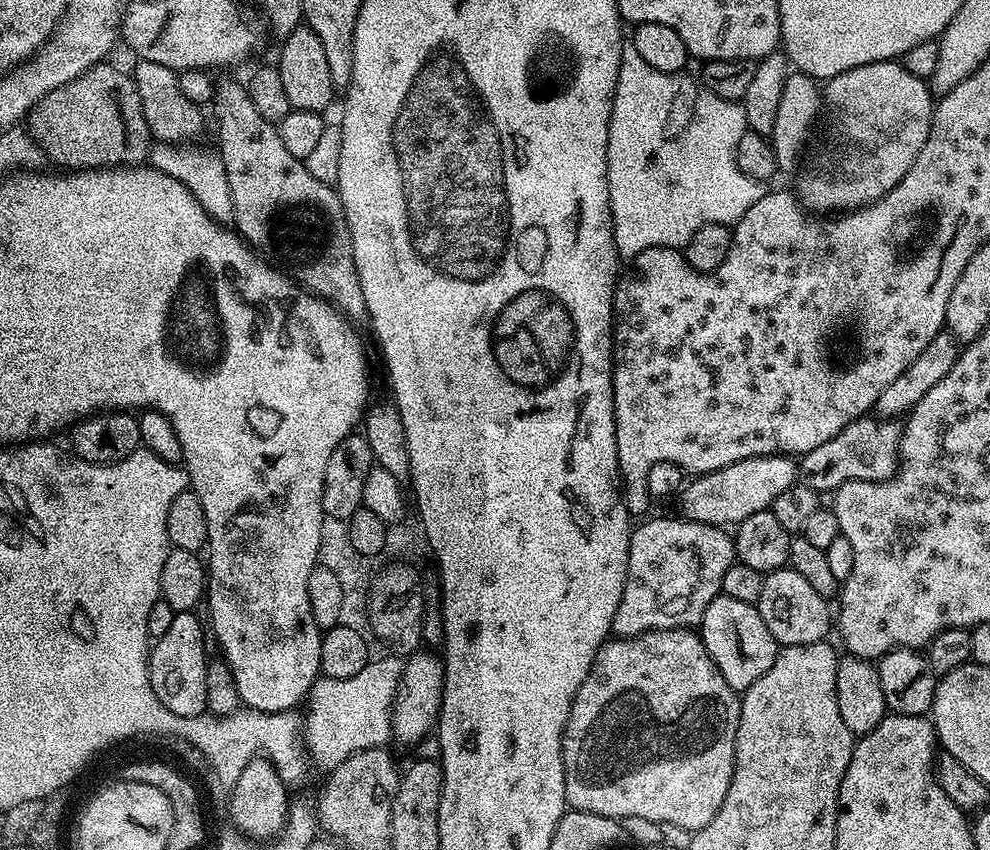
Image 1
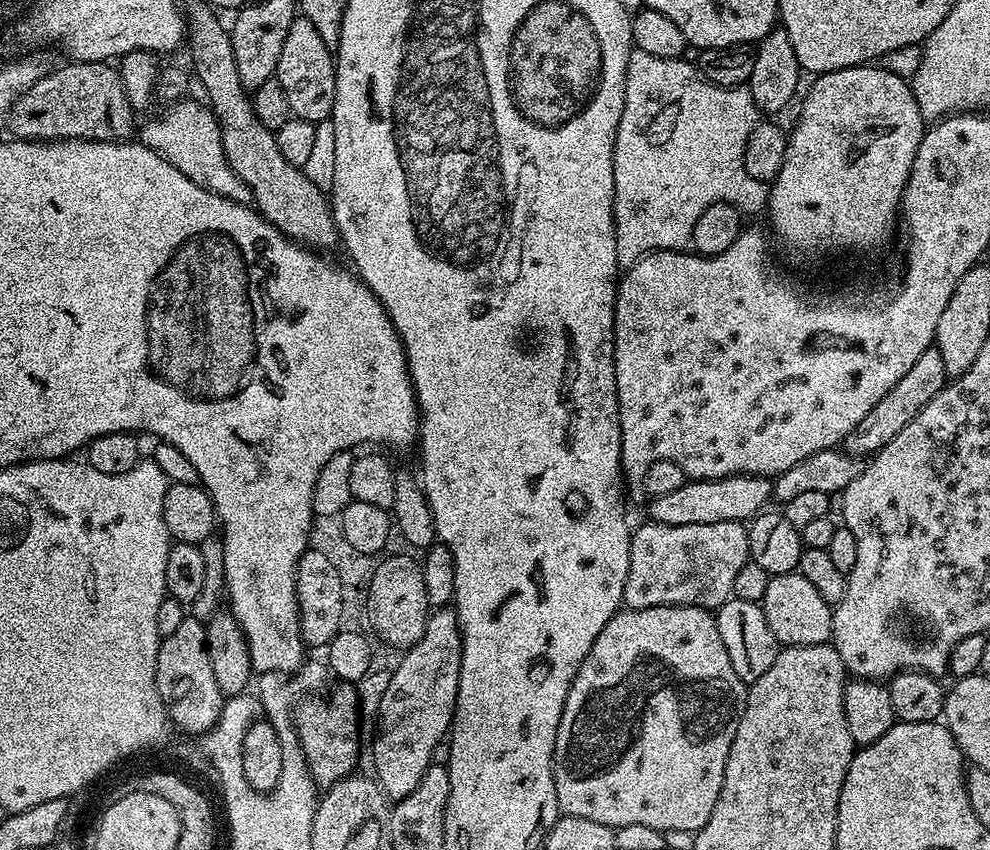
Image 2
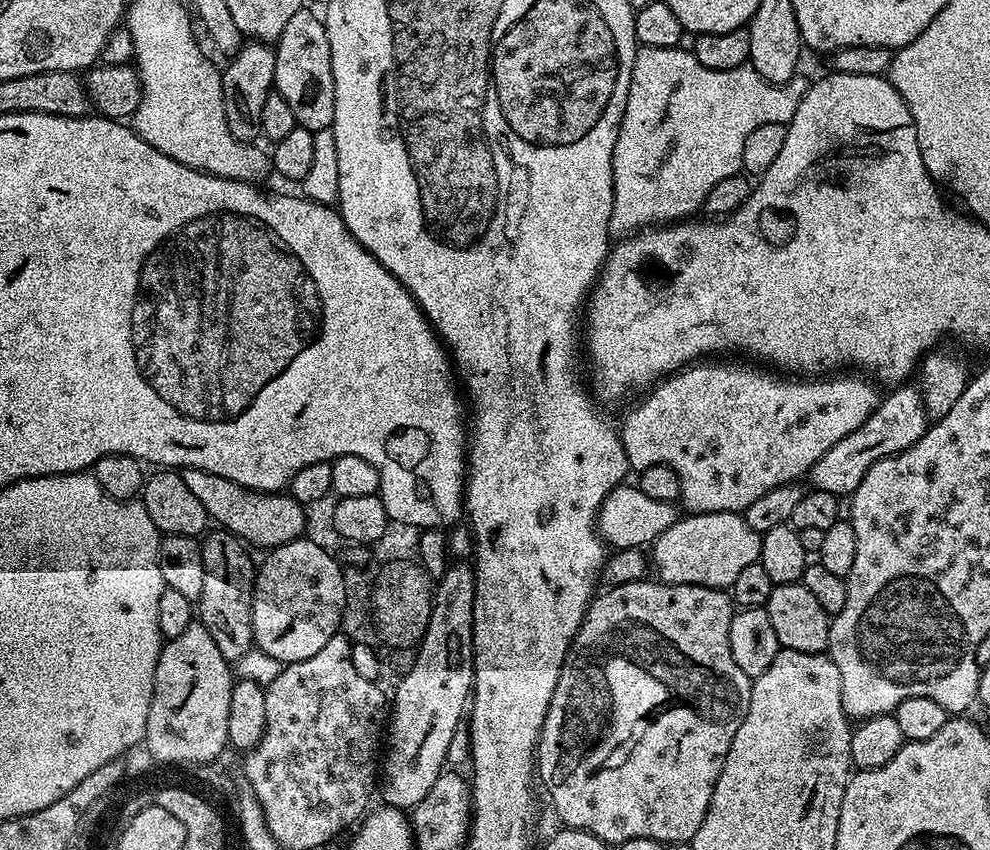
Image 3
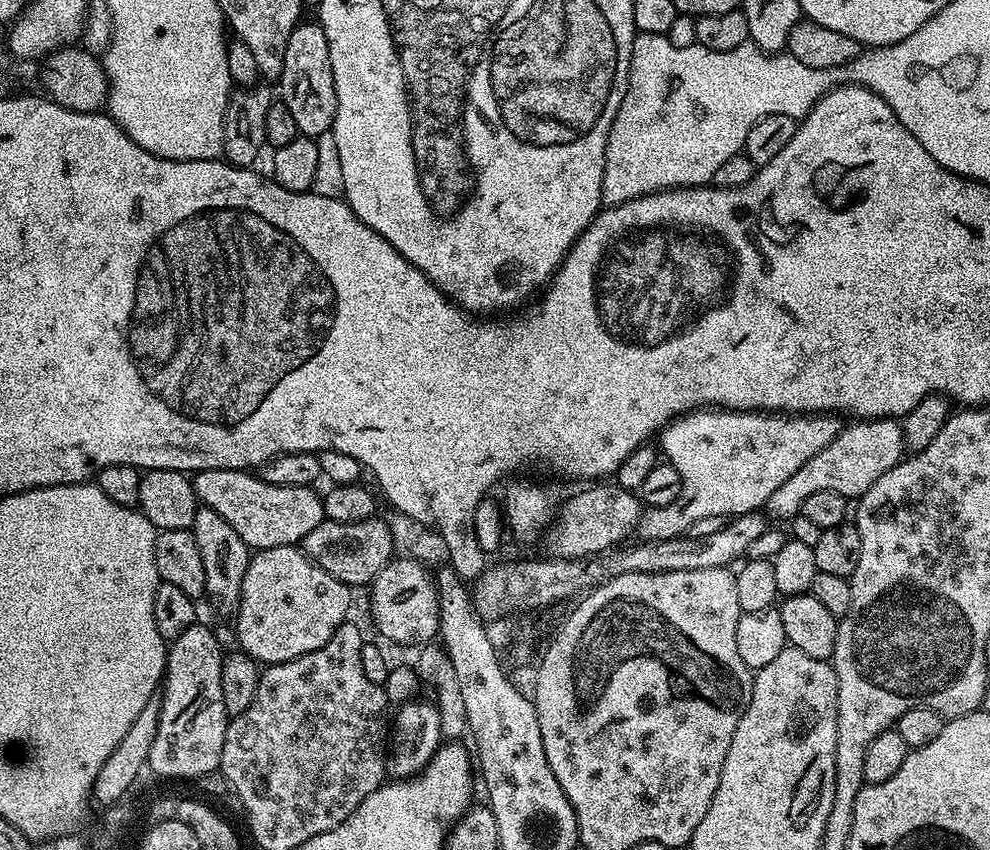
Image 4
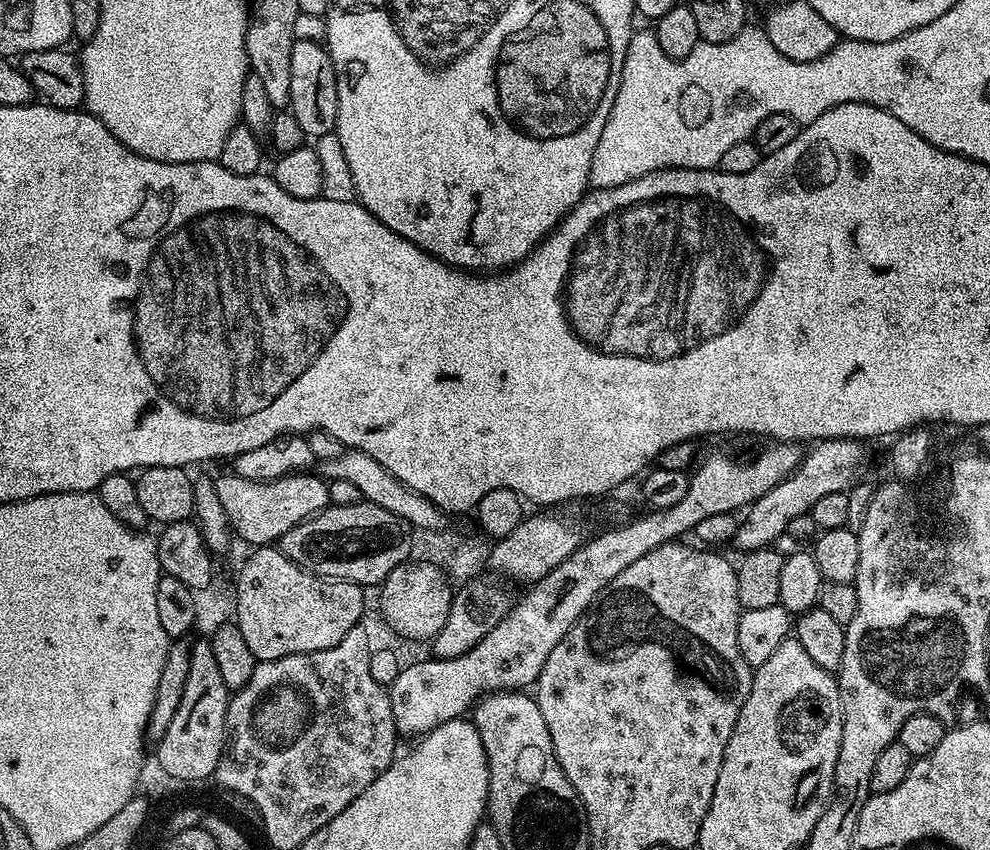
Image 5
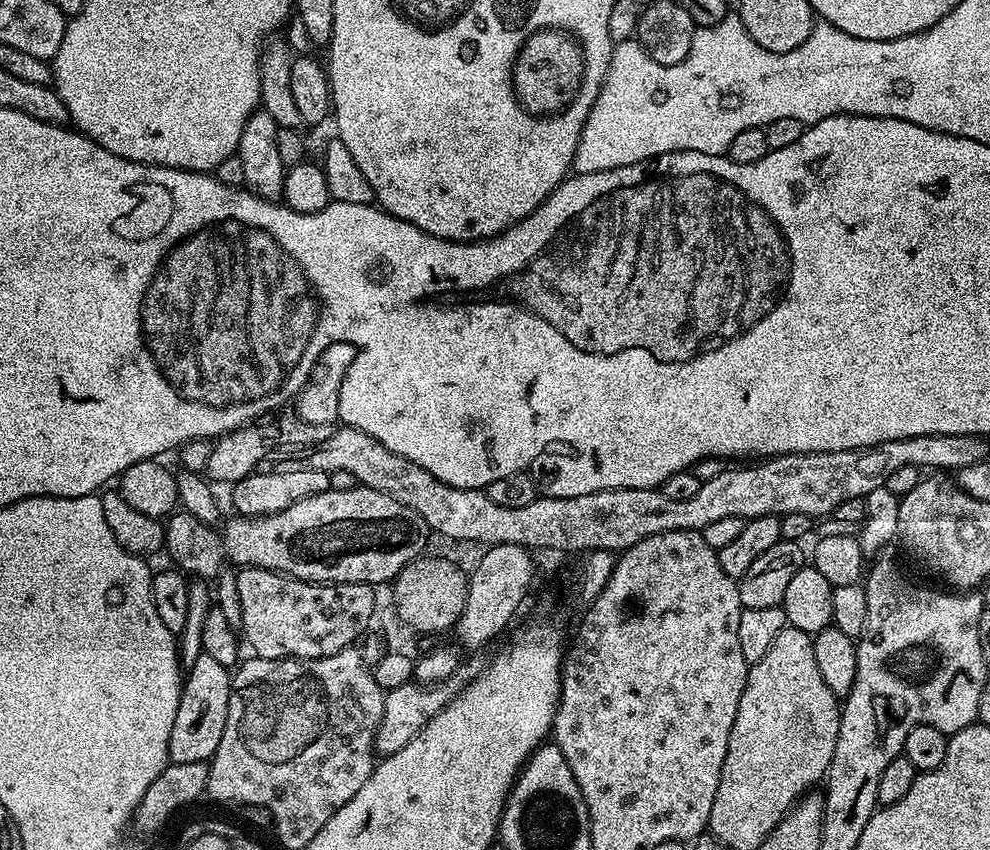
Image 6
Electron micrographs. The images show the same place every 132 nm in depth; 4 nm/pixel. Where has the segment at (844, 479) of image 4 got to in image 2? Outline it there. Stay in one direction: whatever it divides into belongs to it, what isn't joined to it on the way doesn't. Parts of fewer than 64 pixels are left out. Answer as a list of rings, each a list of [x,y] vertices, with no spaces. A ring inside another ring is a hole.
[[[934,346],[926,349],[914,361],[914,366],[910,366],[910,371],[897,382],[894,390],[890,390],[890,394],[886,394],[886,398],[882,398],[882,402],[878,402],[878,406],[874,406],[874,410],[870,410],[870,414],[866,414],[866,418],[862,418],[862,422],[858,422],[856,429],[844,439],[843,451],[857,458],[875,456],[878,450],[882,450],[882,446],[886,446],[886,442],[890,442],[890,438],[906,427],[906,422],[910,422],[918,410],[922,410],[922,406],[926,406],[926,402],[930,402],[930,398],[934,398],[934,394],[944,389],[945,383],[942,354],[938,354]]]

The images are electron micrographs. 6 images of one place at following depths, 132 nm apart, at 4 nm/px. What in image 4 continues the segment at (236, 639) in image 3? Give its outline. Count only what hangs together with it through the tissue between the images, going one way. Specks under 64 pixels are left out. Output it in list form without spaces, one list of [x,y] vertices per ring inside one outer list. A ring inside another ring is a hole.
[[[203,506],[197,507],[190,531],[202,558],[202,570],[206,570],[204,590],[207,599],[212,599],[218,615],[235,617],[240,610],[242,578],[246,578],[246,566],[250,559],[248,544],[238,538],[238,534],[230,527],[230,522],[222,518],[222,514],[214,514],[214,510]]]

